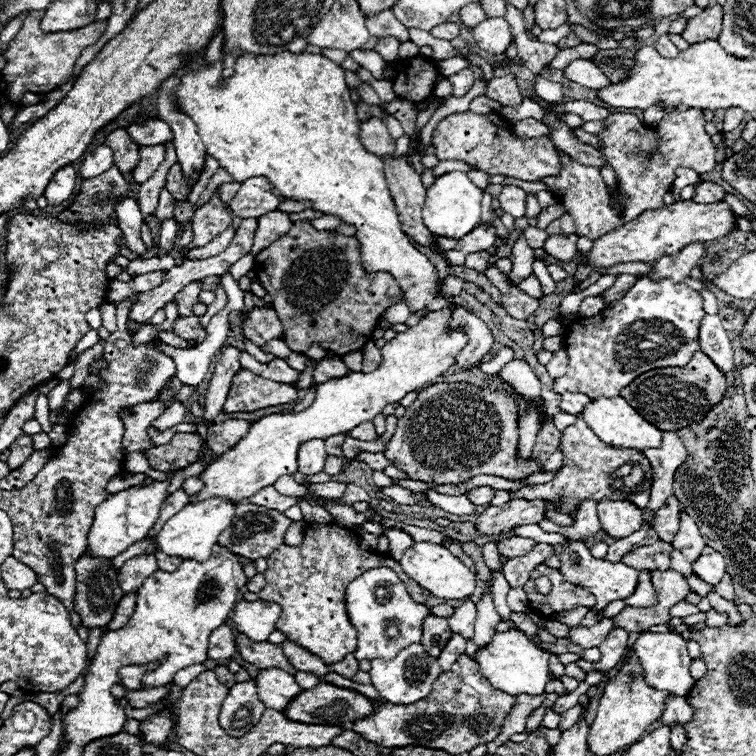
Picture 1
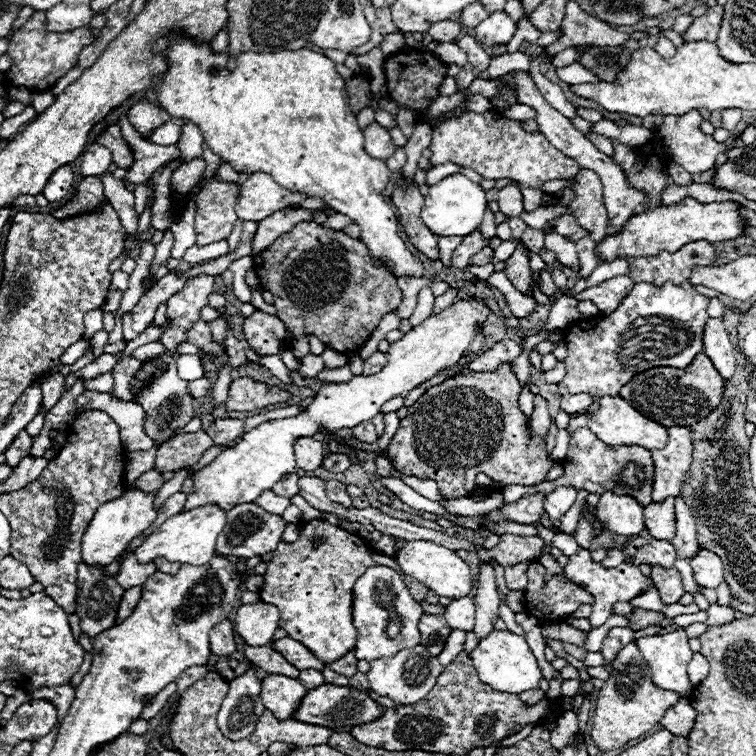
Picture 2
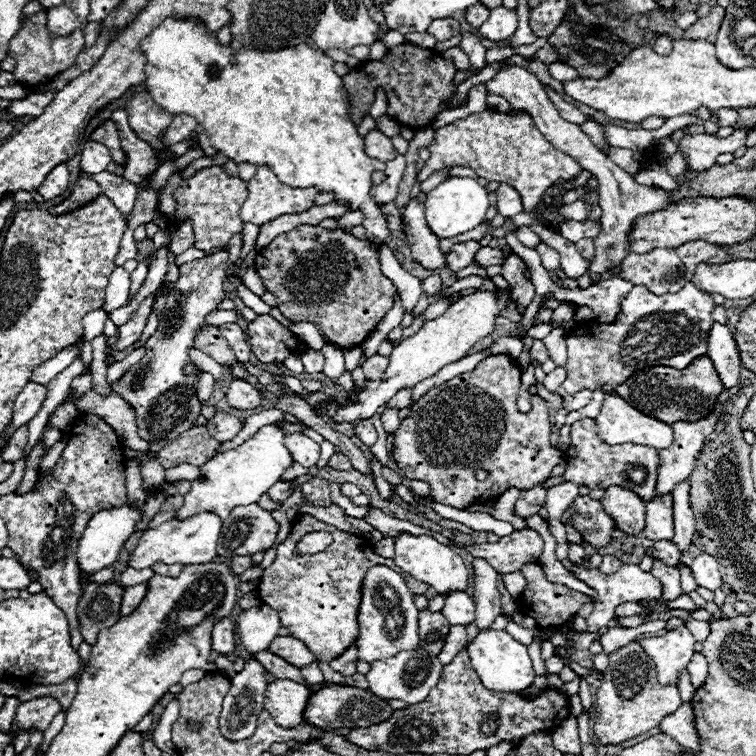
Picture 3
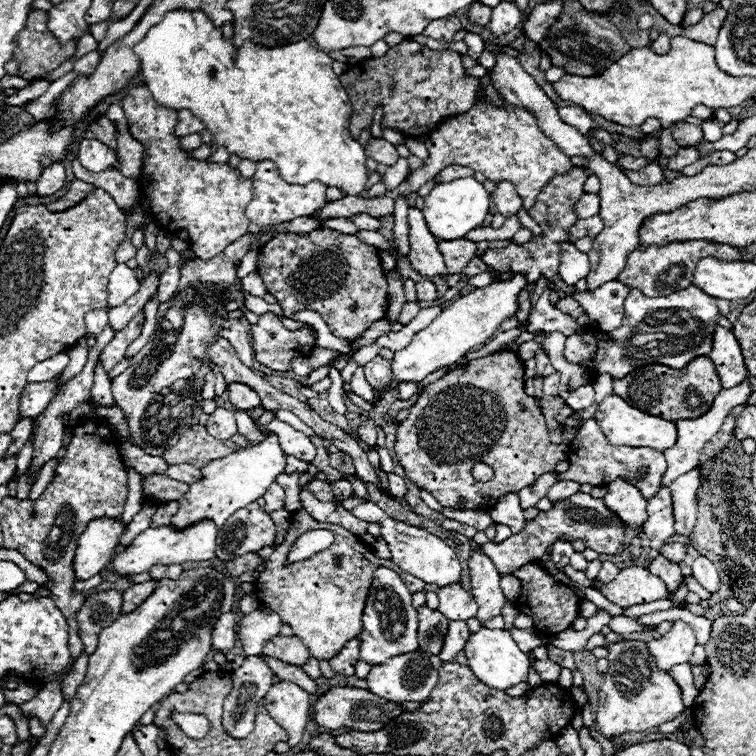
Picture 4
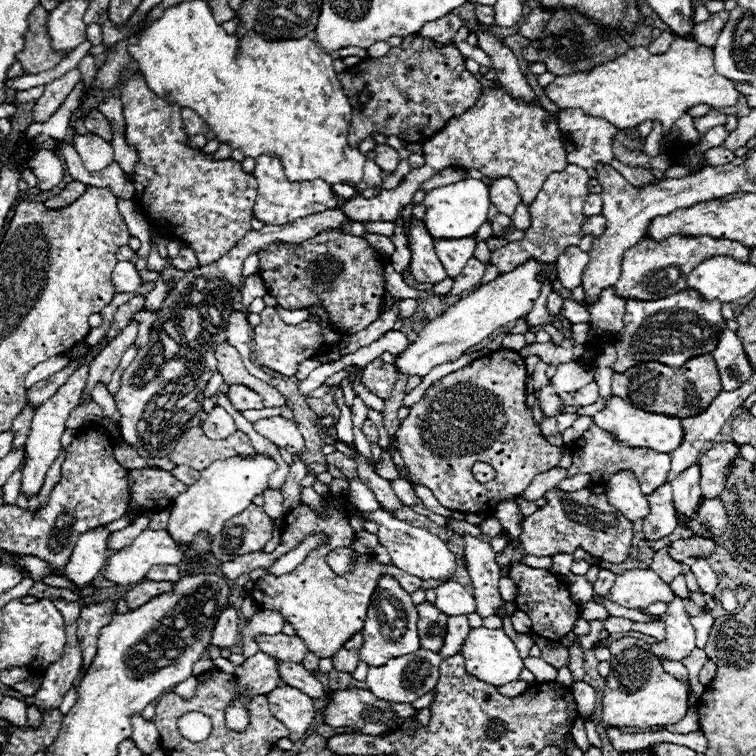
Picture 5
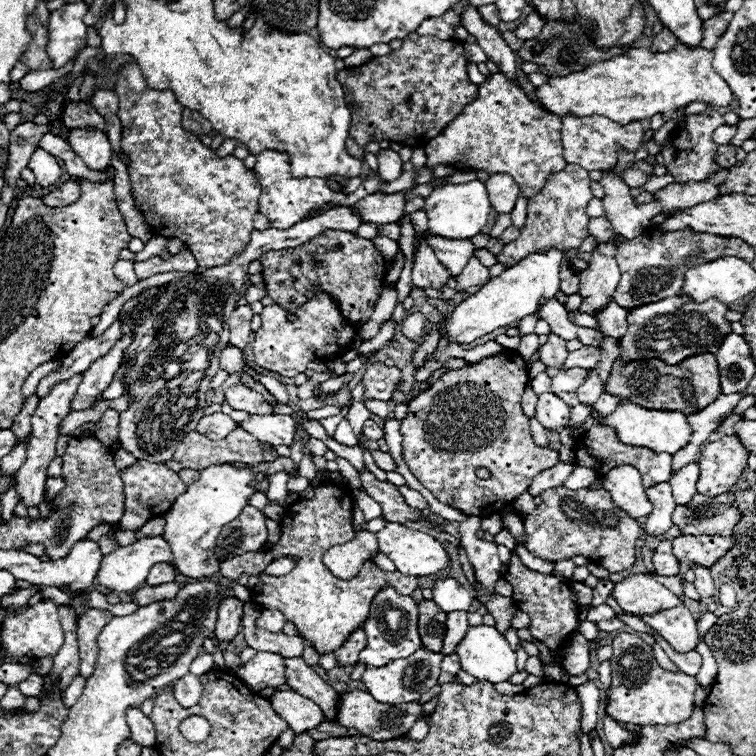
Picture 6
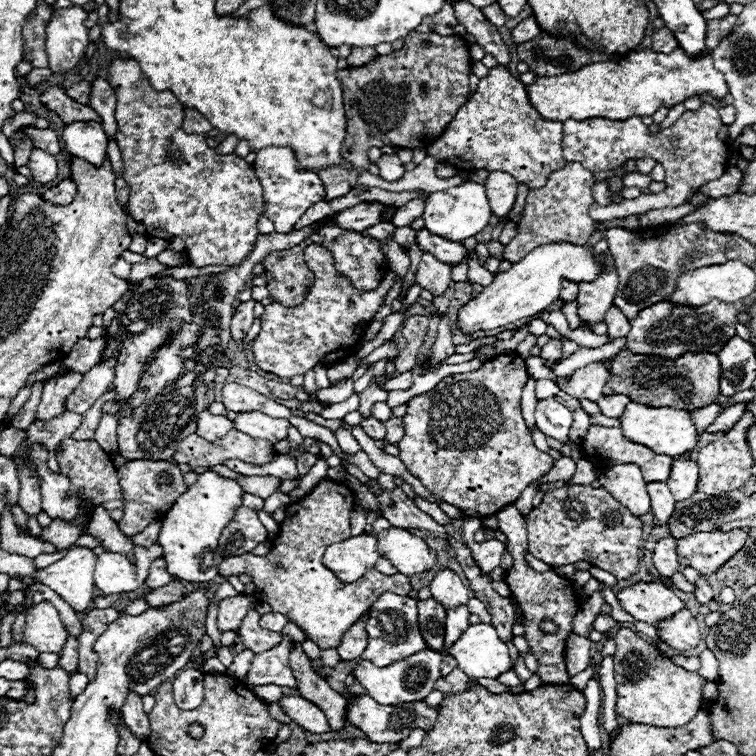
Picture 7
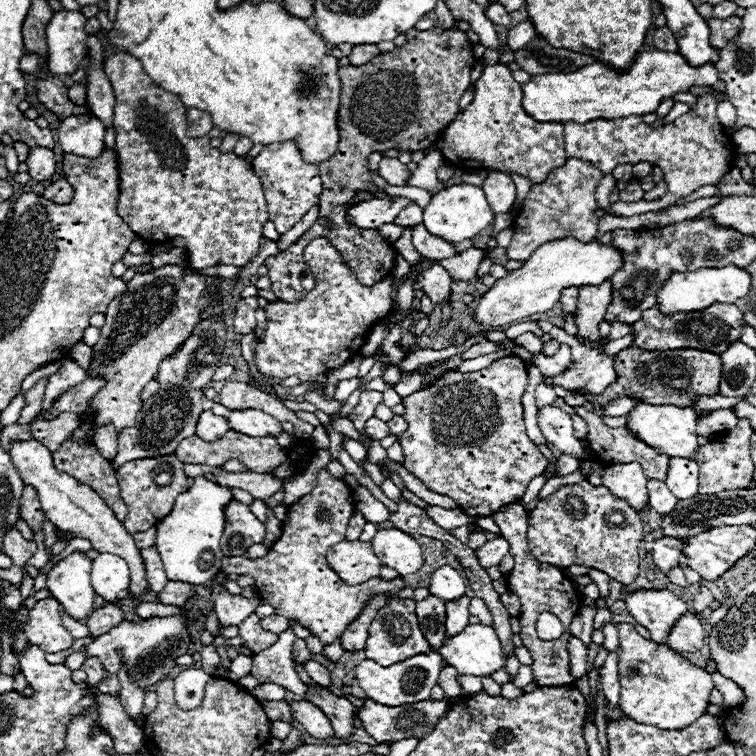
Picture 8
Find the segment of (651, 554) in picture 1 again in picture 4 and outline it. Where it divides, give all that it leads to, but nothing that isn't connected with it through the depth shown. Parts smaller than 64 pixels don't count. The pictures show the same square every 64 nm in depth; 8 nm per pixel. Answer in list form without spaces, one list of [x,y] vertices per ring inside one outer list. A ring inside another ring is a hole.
[[[680,542],[662,544],[662,546],[660,546],[660,554],[662,554],[666,560],[670,560],[670,562],[680,564],[682,558],[684,558],[684,554],[686,554],[686,544],[680,544]]]

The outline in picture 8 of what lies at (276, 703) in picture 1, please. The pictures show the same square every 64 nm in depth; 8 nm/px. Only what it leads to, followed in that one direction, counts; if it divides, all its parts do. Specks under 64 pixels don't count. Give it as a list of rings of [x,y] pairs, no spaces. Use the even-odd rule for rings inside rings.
[[[300,700],[300,702],[288,702],[288,706],[290,706],[290,712],[292,712],[292,718],[298,720],[310,736],[314,736],[314,738],[330,738],[330,736],[334,736],[330,720],[312,702]]]

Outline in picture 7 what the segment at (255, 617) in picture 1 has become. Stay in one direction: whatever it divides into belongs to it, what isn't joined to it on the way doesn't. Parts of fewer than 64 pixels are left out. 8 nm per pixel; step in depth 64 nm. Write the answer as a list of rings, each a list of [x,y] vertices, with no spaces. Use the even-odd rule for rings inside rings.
[[[268,612],[260,618],[260,624],[266,630],[282,630],[286,626],[286,622],[288,622],[288,618],[284,614],[278,614],[278,612]]]

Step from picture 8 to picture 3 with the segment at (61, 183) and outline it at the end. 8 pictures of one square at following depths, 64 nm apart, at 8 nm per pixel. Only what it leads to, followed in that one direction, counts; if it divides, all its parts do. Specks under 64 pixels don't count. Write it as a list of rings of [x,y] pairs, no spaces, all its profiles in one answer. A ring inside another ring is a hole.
[[[80,178],[74,188],[72,188],[72,194],[58,206],[52,206],[50,208],[50,214],[54,216],[60,216],[60,214],[68,214],[68,212],[74,212],[76,208],[82,208],[84,204],[92,202],[96,196],[100,194],[100,184],[90,180],[90,178]]]

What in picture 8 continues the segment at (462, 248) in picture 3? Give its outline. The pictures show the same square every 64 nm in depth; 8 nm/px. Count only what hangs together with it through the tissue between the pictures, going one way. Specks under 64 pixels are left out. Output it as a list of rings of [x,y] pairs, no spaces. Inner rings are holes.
[[[424,224],[414,226],[412,244],[424,258],[430,258],[430,260],[446,260],[446,258],[452,258],[452,256],[460,254],[454,244],[448,244],[446,240],[440,240],[438,236],[432,236],[424,228]]]

